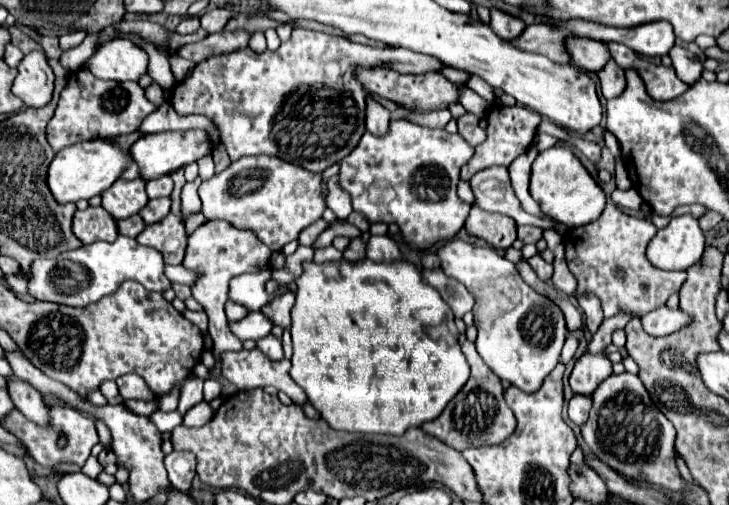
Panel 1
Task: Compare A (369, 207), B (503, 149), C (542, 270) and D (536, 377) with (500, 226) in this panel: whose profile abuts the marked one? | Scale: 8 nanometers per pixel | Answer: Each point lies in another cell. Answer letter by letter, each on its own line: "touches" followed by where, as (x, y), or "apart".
A: touches (467, 215)
B: apart
C: apart
D: touches (489, 245)

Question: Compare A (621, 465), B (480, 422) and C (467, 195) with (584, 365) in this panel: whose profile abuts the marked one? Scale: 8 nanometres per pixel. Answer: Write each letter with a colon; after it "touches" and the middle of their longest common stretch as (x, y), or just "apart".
A: touches (600, 383)
B: apart
C: apart

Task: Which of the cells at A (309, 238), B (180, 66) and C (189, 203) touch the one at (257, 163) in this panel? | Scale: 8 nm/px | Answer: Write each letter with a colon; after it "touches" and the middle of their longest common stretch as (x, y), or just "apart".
A: touches (306, 227)
B: apart
C: touches (198, 195)

